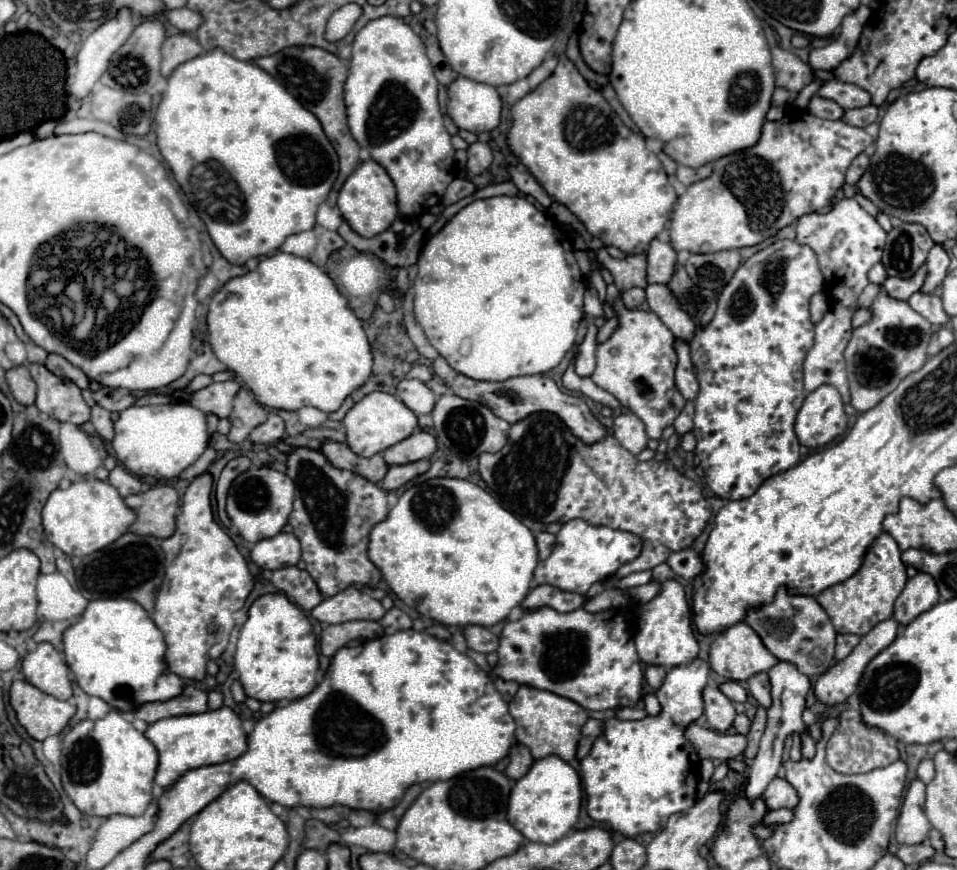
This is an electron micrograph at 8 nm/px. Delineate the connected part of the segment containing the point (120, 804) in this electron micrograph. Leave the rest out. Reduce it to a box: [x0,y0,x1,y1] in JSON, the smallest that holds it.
[60,712,158,816]

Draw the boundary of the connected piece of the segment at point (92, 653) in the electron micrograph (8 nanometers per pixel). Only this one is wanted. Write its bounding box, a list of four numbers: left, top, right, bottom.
[64,598,184,710]

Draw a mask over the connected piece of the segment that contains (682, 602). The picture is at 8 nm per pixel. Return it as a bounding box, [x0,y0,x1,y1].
[636,580,698,666]

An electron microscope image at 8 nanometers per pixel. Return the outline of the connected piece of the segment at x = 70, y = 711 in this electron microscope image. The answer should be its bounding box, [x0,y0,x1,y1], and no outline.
[10,678,76,740]

